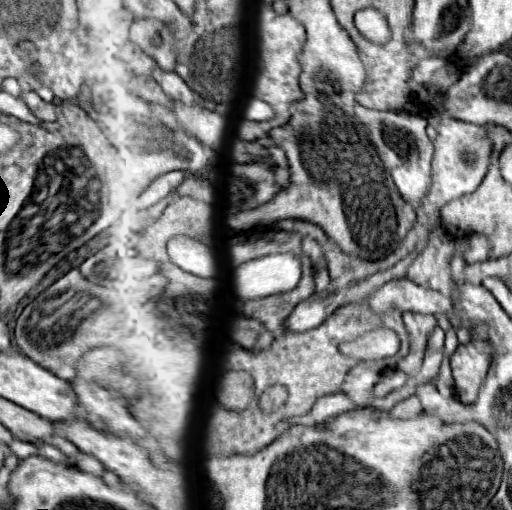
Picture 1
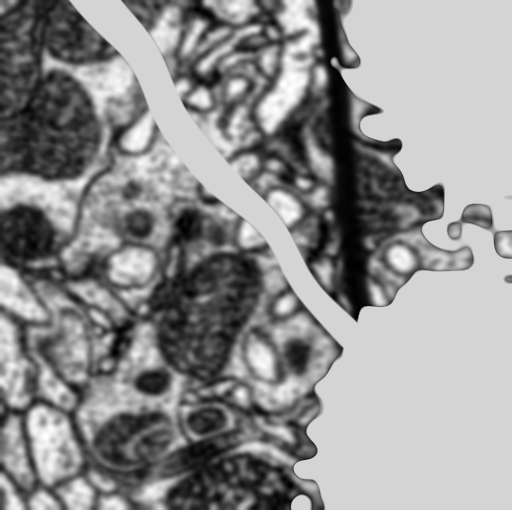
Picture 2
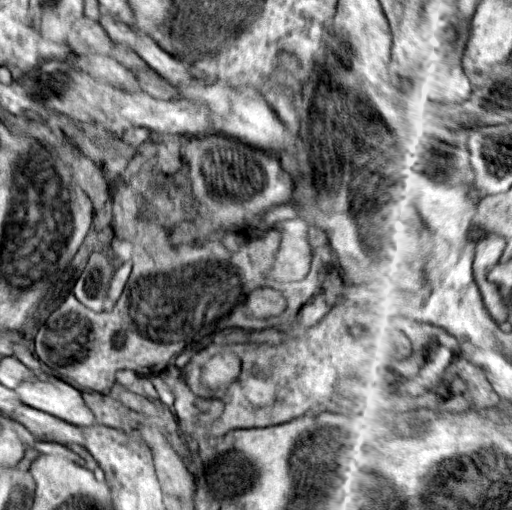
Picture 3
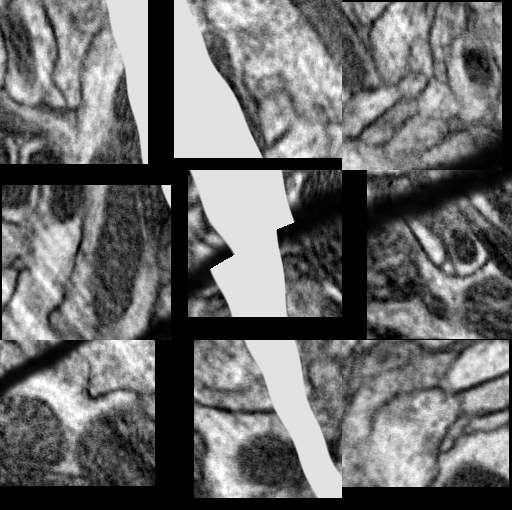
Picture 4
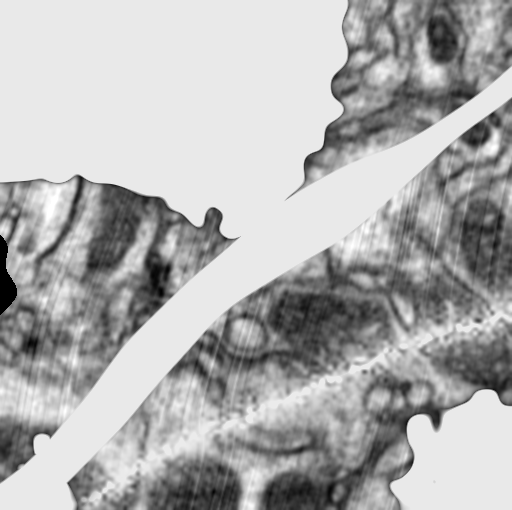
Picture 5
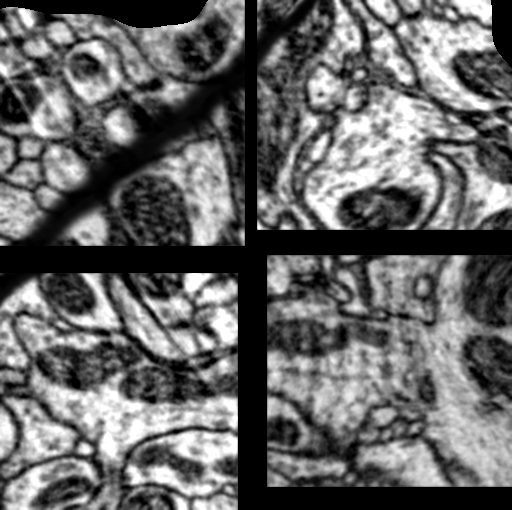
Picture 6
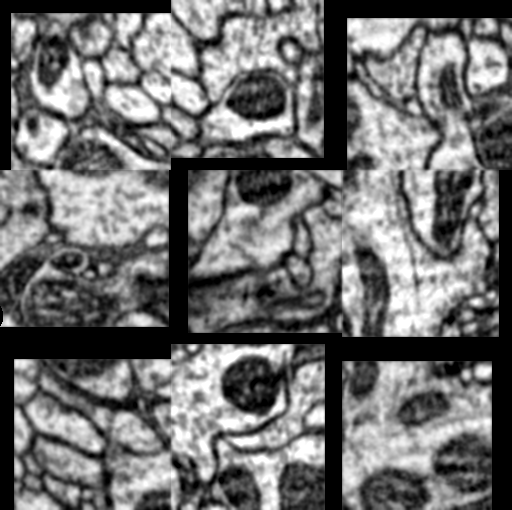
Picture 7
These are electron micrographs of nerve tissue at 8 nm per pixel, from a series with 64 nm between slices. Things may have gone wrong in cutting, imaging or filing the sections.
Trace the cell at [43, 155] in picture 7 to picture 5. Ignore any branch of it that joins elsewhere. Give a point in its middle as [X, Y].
[473, 135]

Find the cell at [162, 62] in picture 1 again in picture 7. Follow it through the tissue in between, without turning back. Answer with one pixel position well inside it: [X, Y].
[119, 69]

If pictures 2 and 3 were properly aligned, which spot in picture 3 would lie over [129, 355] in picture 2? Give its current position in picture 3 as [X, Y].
[138, 363]

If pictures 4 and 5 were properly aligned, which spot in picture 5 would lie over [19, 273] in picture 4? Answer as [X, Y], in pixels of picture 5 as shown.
[15, 220]

